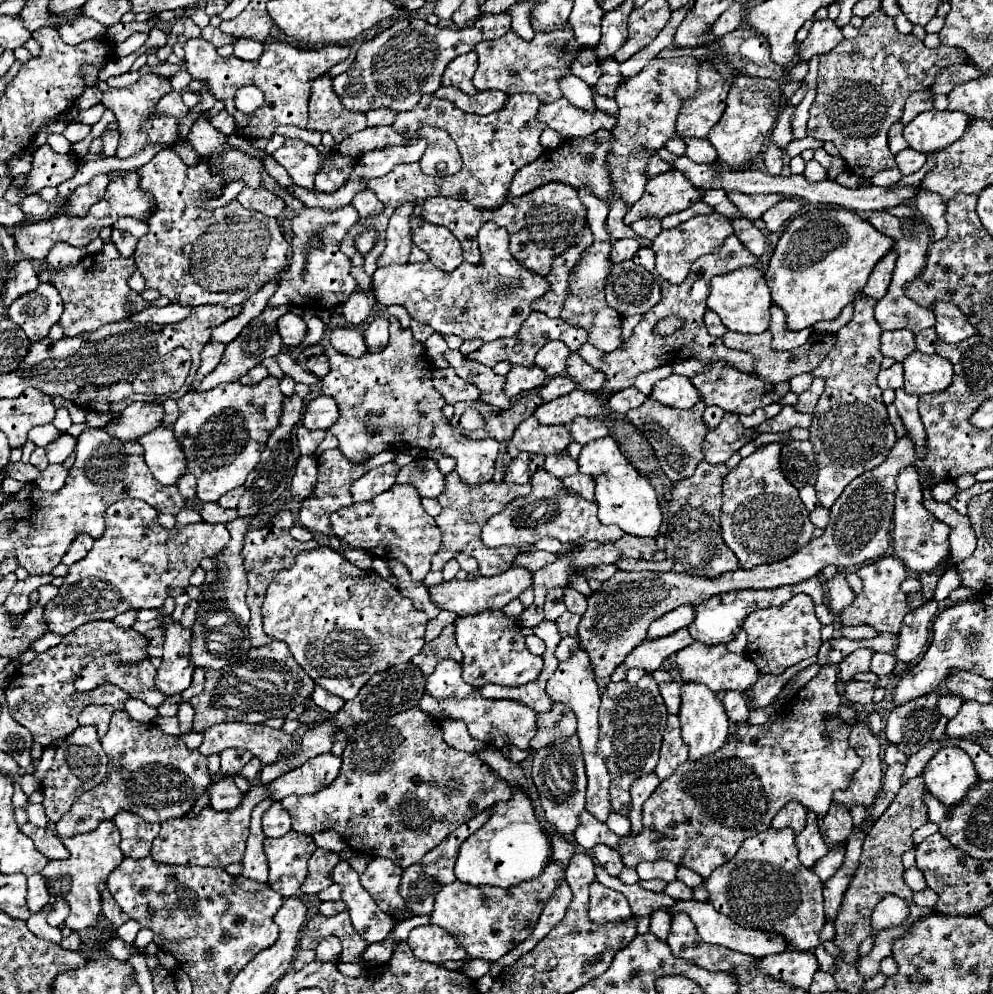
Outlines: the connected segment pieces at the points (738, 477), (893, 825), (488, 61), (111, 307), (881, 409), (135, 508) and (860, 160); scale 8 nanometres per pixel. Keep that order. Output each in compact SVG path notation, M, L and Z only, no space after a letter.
M768 444L766 448L756 450L748 458L742 458L740 464L724 478L724 504L720 514L722 538L744 570L758 564L780 562L812 540L814 524L810 522L808 510L802 504L798 490L780 470L780 448L782 444Z
M918 774L916 778L908 780L900 792L896 794L896 798L892 800L892 804L888 806L888 810L872 824L872 828L866 834L866 840L862 844L862 856L860 856L860 864L856 868L856 874L850 880L850 886L844 894L840 912L834 920L834 944L840 948L840 956L836 958L836 964L840 966L842 962L850 962L856 966L858 970L858 958L860 958L860 942L870 934L870 914L874 910L874 906L886 896L886 894L898 894L900 898L904 898L910 906L910 922L918 922L920 918L926 918L930 914L936 916L944 916L940 914L936 908L920 908L914 904L912 900L912 890L906 886L902 874L904 874L904 866L902 866L902 854L908 852L914 842L912 842L912 832L916 828L920 828L922 824L928 822L928 810L924 804L924 792L926 792L926 784L922 774Z
M570 22L564 24L562 30L552 32L536 32L534 40L522 40L514 30L508 30L498 40L484 40L476 44L474 52L478 54L478 70L472 76L472 84L476 90L500 90L508 96L518 92L530 92L540 98L540 102L556 102L562 98L562 90L558 86L560 78L572 74L572 62L584 50L574 38L574 28Z
M110 228L106 230L104 248L98 254L82 258L76 266L68 266L60 272L40 272L42 282L52 282L64 300L64 312L60 316L60 326L66 336L76 336L82 332L94 332L110 322L130 320L132 314L142 312L150 306L138 292L128 286L128 276L134 272L132 258L122 258L110 240Z
M864 296L856 300L852 320L836 334L836 346L824 362L810 372L812 376L826 380L826 390L818 400L810 426L810 442L818 462L816 492L824 508L834 504L852 478L884 462L896 442L896 432L888 420L882 390L876 384L884 356L880 352L882 328L874 318L874 304L876 300Z
M120 500L106 508L104 512L106 530L100 538L94 540L92 550L86 554L86 558L74 562L70 566L70 572L64 578L64 584L60 586L56 598L44 606L44 622L48 624L48 632L66 636L74 628L92 622L92 620L112 620L124 610L130 608L160 608L168 596L184 594L190 586L192 572L200 566L202 558L212 558L220 550L226 548L230 540L230 532L224 524L188 524L184 528L162 528L158 524L158 512L148 506L142 500Z
M876 10L868 18L864 18L860 34L854 40L842 40L834 50L820 56L818 90L816 90L816 100L810 108L808 134L822 142L828 140L834 142L840 156L846 160L850 172L854 172L856 176L872 178L882 170L896 168L894 156L888 150L886 134L890 126L902 118L906 98L912 92L928 90L940 68L950 64L964 64L964 62L966 62L964 50L948 48L942 44L938 48L926 48L924 42L918 40L914 34L900 34L896 30L894 18L886 16L882 10Z

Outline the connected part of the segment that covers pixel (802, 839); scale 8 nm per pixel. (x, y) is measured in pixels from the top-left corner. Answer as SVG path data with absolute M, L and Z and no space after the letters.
M808 810L808 824L806 824L804 832L796 836L796 846L800 850L800 862L806 868L810 868L812 862L820 860L820 856L824 856L828 852L828 846L822 840L822 834L818 830L816 814L812 810Z

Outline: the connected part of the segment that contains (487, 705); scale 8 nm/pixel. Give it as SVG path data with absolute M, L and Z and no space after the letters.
M476 690L476 694L472 694L472 698L462 698L462 700L452 698L452 702L436 702L434 698L424 696L418 706L420 706L420 710L424 710L430 716L440 716L444 712L446 718L462 720L466 724L470 736L476 740L482 740L496 748L514 744L520 750L526 750L528 754L532 754L530 740L536 736L536 716L538 714L518 700L488 700L488 698L480 696L480 692Z

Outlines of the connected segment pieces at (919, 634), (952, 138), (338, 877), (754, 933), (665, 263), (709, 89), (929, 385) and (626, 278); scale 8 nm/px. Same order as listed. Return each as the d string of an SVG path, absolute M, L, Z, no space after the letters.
M930 600L904 618L900 634L898 634L900 636L898 648L894 650L896 660L910 664L912 660L916 660L922 654L922 650L928 642L928 628L932 624L936 610L938 610L938 602Z
M928 110L904 126L904 138L912 150L930 154L956 142L968 126L968 116L960 112Z
M342 860L334 866L332 878L336 884L342 886L342 900L348 906L356 932L370 944L388 938L388 934L392 932L392 928L396 924L394 918L388 918L388 914L384 914L376 906L376 902L372 900L368 890L360 884L358 874L350 868L350 864L346 860Z
M676 900L670 908L664 908L668 914L688 914L700 934L700 938L708 944L718 944L718 946L726 946L730 950L736 950L736 952L742 952L742 954L750 954L754 958L762 958L762 956L768 956L768 954L776 954L776 952L782 952L786 950L786 942L784 938L780 938L780 934L768 934L768 932L762 932L762 930L748 930L748 928L742 928L738 924L734 924L728 916L720 914L718 910L714 910L708 902L696 902L696 900Z
M710 212L710 214L700 214L694 216L686 222L682 222L678 228L670 228L670 230L662 230L658 234L658 238L652 240L652 250L656 252L656 272L668 280L670 284L680 284L688 272L690 266L696 258L710 254L710 252L718 252L722 242L732 234L732 224L726 216L718 214L718 212Z
M708 62L700 64L700 74L698 74L698 92L690 98L690 102L684 102L680 116L676 120L676 132L680 136L692 136L692 138L706 138L710 128L722 118L726 110L726 96L728 96L730 84L716 72Z
M912 352L904 362L904 390L914 396L922 394L932 394L932 392L942 392L952 384L952 364L946 358L940 358L938 354L926 356L920 352Z
M632 260L612 266L612 272L604 286L606 302L622 318L644 314L660 302L660 286L654 276Z

